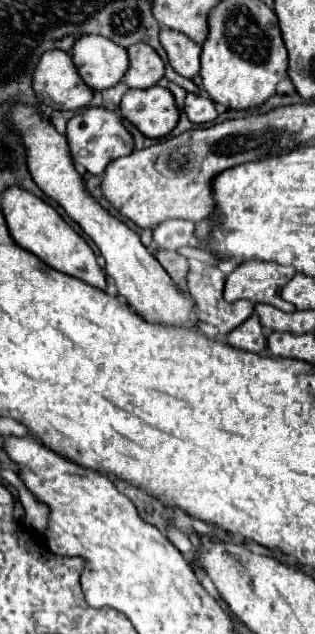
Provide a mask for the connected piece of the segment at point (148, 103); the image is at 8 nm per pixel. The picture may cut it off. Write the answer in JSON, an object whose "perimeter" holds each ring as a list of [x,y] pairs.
{"perimeter":[[[160,87],[128,89],[120,103],[120,113],[146,137],[166,137],[178,123],[178,109],[174,95]]]}

